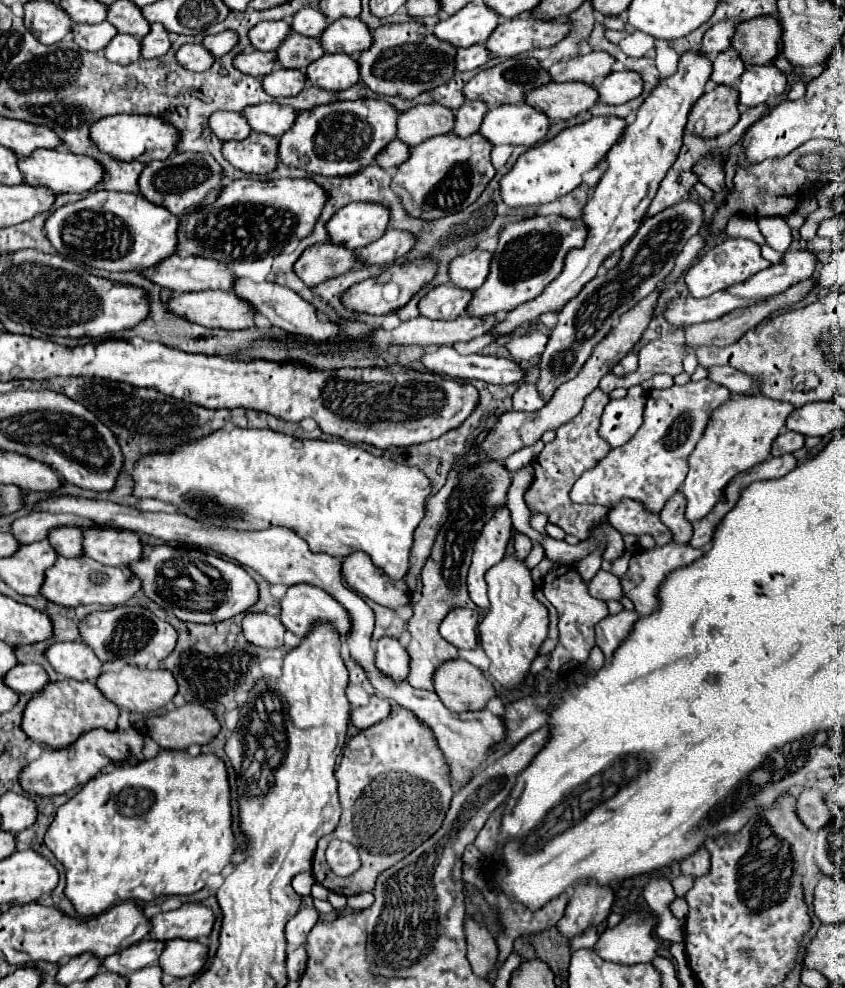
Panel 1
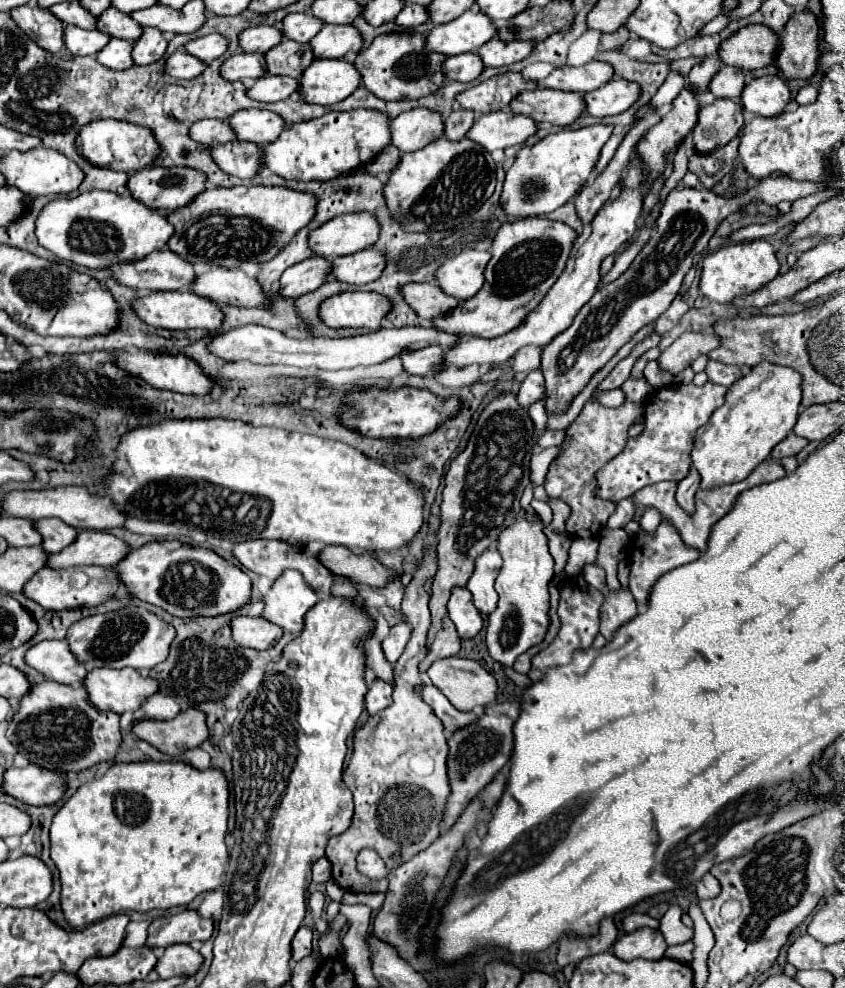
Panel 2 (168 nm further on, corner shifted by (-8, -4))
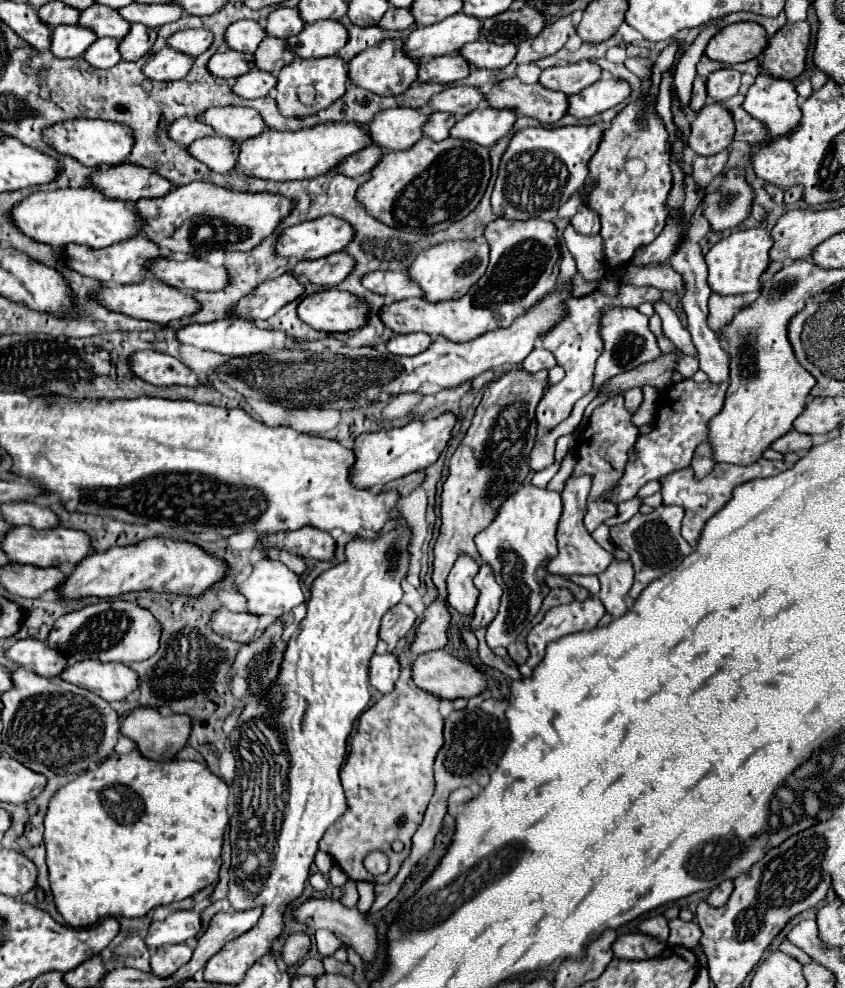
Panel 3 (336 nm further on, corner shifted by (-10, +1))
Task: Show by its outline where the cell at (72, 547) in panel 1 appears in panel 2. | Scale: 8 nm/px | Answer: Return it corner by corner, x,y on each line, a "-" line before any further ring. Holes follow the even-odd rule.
40,519
34,521
34,529
42,535
42,547
50,553
62,551
76,539
76,529
64,525
60,519

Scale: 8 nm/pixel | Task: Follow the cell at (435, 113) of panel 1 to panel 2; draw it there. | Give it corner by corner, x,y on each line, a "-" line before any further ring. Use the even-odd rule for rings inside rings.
410,109
390,119
392,145
404,151
418,151
424,145
438,139
444,131
440,113
432,109

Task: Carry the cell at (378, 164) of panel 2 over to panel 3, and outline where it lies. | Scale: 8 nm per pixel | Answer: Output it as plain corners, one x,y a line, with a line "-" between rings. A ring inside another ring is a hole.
372,144
372,146
366,146
364,150
348,156
342,164
338,164
338,170
344,174
344,176
350,176
350,178
358,178
366,172
370,172
382,158
384,154
384,148

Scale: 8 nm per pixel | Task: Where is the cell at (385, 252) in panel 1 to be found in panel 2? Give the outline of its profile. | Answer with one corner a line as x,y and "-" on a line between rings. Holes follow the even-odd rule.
368,247
352,255
336,257
332,261
330,275
336,281
348,283
348,285
366,285
370,281
376,281
382,275
384,265
386,265
384,255
374,247

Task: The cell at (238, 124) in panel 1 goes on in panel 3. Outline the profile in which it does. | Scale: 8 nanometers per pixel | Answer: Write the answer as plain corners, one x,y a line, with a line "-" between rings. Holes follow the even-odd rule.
180,118
174,122
174,126
170,126
170,138
178,140
180,144
192,144
194,140
206,136
216,136
216,132
198,118

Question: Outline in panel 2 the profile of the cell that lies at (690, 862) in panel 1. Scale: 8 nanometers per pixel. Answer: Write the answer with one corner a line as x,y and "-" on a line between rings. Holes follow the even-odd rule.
706,875
698,885
696,885
696,893
700,899
714,899
720,893
720,883
714,875

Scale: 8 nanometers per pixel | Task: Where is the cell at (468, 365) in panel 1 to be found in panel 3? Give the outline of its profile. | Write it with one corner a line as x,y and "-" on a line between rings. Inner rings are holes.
418,332
418,334
394,336
394,340
390,340
390,344
386,344
386,348
396,356
416,356
416,354
424,352
430,344
432,344
432,338

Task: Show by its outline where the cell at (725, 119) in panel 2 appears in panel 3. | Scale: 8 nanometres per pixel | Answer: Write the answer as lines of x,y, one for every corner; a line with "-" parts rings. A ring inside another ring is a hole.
712,102
706,104
692,122
688,146
700,156
712,156
728,148
734,132
736,126
730,110
726,110
720,102

